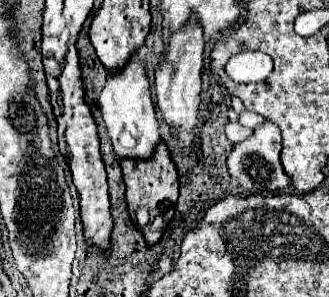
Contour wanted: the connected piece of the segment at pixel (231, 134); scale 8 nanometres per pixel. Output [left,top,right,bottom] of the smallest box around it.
[227,121,253,143]

